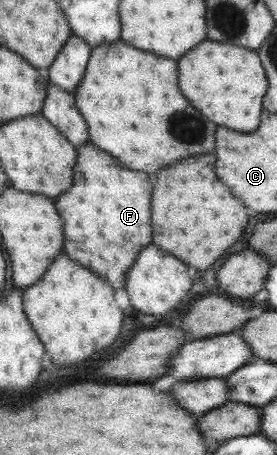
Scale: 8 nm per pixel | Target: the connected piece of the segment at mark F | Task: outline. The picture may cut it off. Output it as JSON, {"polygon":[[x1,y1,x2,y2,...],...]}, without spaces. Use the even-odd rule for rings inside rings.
{"polygon":[[89,142,77,147,77,164,75,170,75,186,54,198,59,202,59,214,63,214,63,222,67,222,67,246,65,252,71,258,79,258,83,266,91,266,91,270,99,270,107,282,115,282,115,290,121,290,126,283,127,270,135,262,141,248,151,242,151,176,145,172,135,172,129,168,121,168,119,160,105,154,101,148]]}

